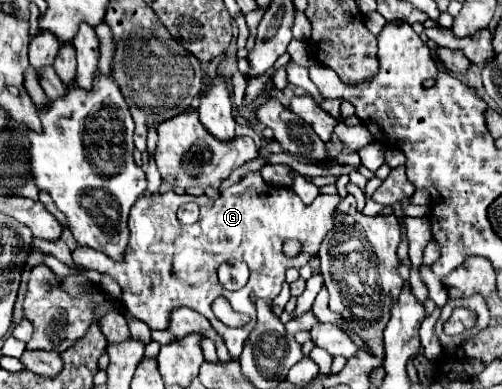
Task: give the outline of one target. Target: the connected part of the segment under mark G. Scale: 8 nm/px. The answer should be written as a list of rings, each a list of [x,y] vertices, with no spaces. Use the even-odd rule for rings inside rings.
[[[248,173],[240,183],[224,189],[220,193],[218,199],[210,199],[206,195],[202,197],[190,197],[190,195],[178,195],[174,191],[168,191],[164,195],[158,197],[140,197],[136,201],[136,205],[132,207],[130,213],[130,245],[128,245],[128,257],[124,257],[122,263],[116,261],[108,261],[108,257],[104,257],[104,253],[94,251],[94,249],[80,249],[76,247],[72,253],[72,259],[78,267],[84,269],[96,269],[100,273],[106,273],[110,277],[114,277],[118,281],[118,285],[122,287],[122,303],[126,307],[126,313],[134,319],[144,321],[150,329],[168,329],[170,323],[170,313],[178,307],[188,307],[194,309],[198,313],[202,313],[210,325],[224,337],[228,351],[232,355],[232,359],[238,359],[244,347],[244,341],[248,339],[250,331],[256,325],[256,309],[254,309],[254,297],[262,297],[262,299],[274,299],[284,283],[284,273],[286,269],[300,269],[304,267],[320,249],[320,243],[324,241],[326,233],[330,229],[334,229],[336,225],[336,207],[340,203],[340,195],[318,195],[316,201],[312,205],[304,205],[300,201],[300,197],[290,189],[290,187],[278,187],[278,185],[270,185],[262,179],[260,173]],[[186,201],[194,201],[200,207],[200,219],[194,225],[184,225],[178,221],[176,211],[182,203]],[[286,237],[294,237],[300,239],[304,249],[298,257],[290,259],[282,253],[282,243]],[[228,259],[242,259],[248,263],[250,267],[250,279],[248,283],[238,289],[238,291],[228,291],[218,283],[218,267],[222,263],[226,263]],[[216,297],[226,297],[232,307],[244,315],[250,317],[250,321],[244,327],[226,327],[224,323],[220,323],[214,313],[212,313],[212,301]]]

